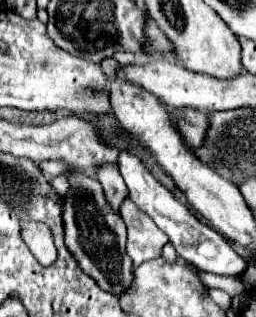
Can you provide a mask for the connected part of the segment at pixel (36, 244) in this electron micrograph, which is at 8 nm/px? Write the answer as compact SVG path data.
M21 221L21 235L41 265L55 263L57 249L54 245L53 235L45 223Z

